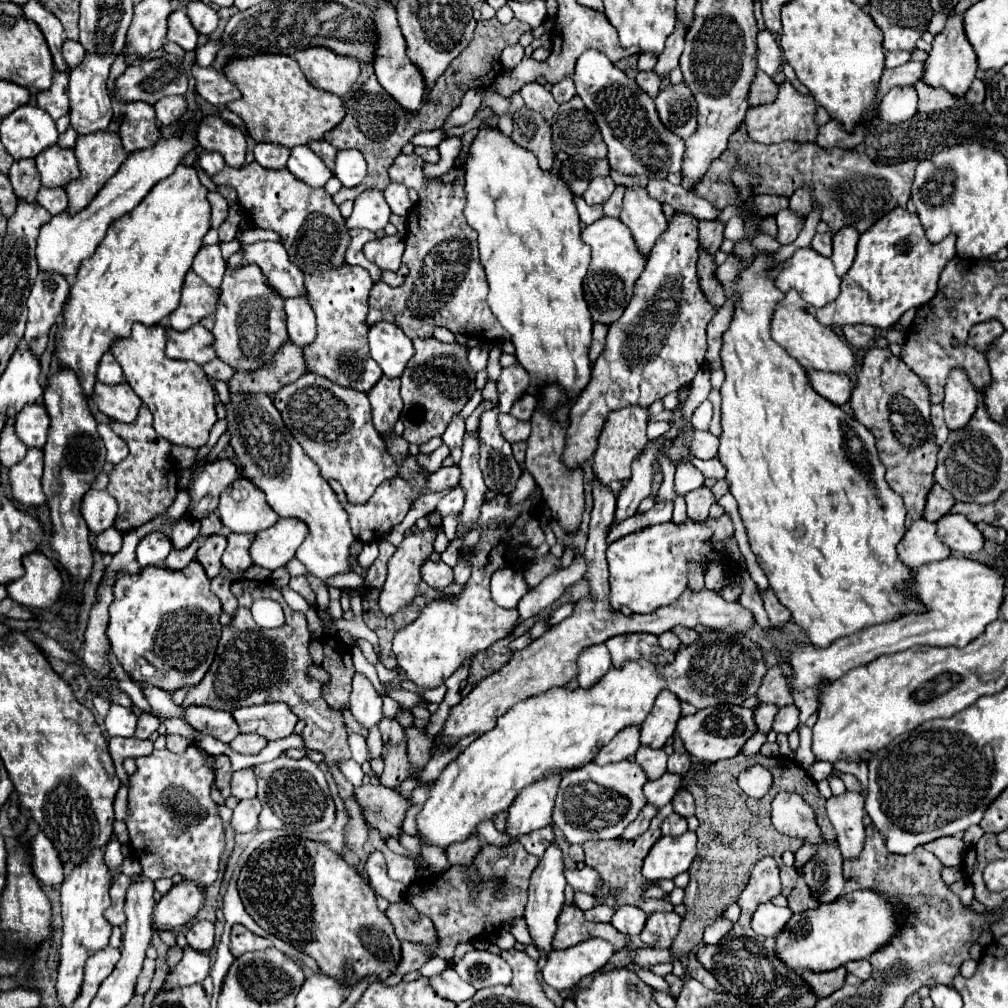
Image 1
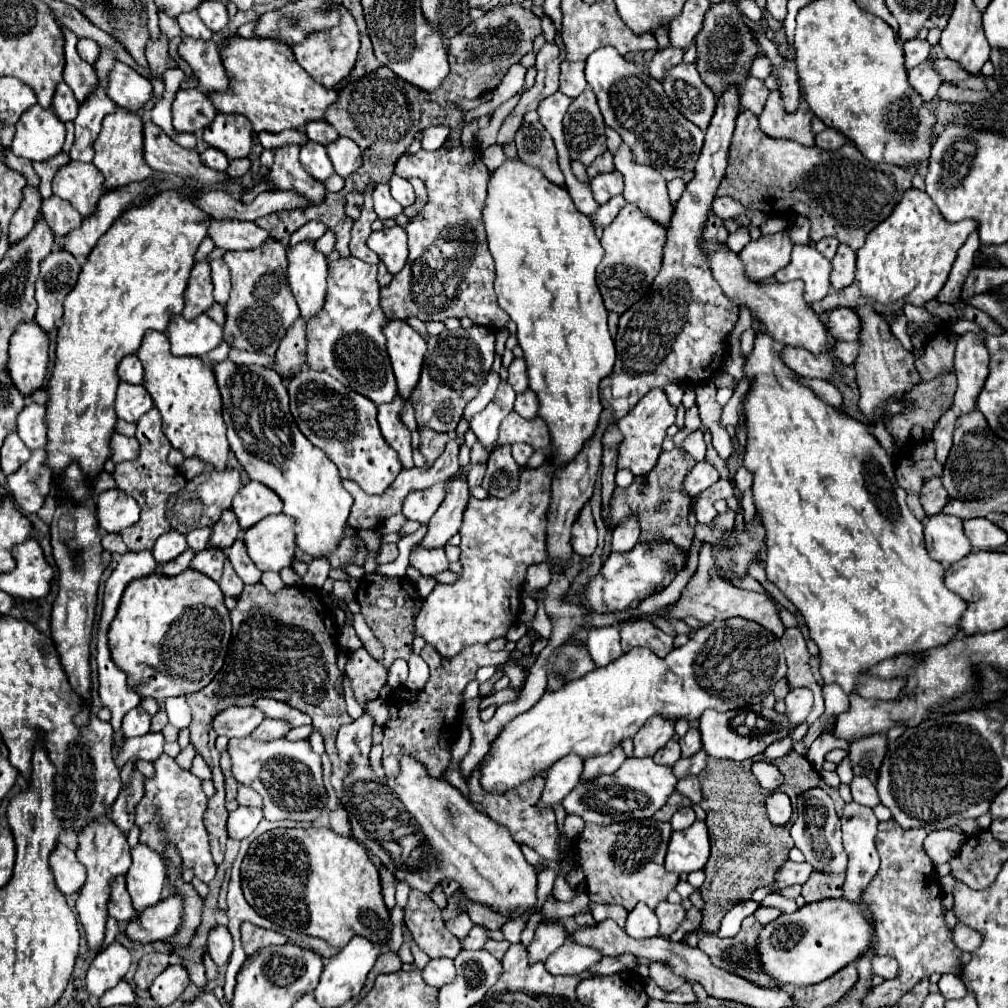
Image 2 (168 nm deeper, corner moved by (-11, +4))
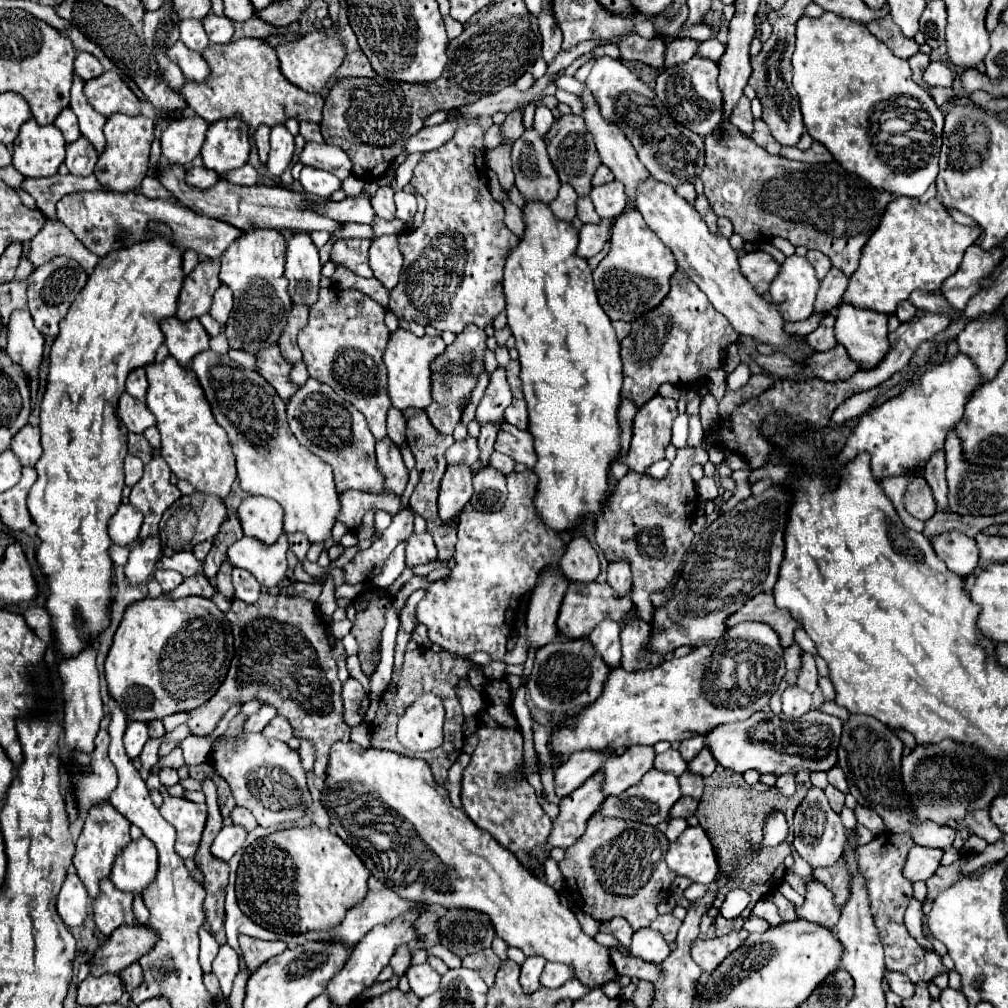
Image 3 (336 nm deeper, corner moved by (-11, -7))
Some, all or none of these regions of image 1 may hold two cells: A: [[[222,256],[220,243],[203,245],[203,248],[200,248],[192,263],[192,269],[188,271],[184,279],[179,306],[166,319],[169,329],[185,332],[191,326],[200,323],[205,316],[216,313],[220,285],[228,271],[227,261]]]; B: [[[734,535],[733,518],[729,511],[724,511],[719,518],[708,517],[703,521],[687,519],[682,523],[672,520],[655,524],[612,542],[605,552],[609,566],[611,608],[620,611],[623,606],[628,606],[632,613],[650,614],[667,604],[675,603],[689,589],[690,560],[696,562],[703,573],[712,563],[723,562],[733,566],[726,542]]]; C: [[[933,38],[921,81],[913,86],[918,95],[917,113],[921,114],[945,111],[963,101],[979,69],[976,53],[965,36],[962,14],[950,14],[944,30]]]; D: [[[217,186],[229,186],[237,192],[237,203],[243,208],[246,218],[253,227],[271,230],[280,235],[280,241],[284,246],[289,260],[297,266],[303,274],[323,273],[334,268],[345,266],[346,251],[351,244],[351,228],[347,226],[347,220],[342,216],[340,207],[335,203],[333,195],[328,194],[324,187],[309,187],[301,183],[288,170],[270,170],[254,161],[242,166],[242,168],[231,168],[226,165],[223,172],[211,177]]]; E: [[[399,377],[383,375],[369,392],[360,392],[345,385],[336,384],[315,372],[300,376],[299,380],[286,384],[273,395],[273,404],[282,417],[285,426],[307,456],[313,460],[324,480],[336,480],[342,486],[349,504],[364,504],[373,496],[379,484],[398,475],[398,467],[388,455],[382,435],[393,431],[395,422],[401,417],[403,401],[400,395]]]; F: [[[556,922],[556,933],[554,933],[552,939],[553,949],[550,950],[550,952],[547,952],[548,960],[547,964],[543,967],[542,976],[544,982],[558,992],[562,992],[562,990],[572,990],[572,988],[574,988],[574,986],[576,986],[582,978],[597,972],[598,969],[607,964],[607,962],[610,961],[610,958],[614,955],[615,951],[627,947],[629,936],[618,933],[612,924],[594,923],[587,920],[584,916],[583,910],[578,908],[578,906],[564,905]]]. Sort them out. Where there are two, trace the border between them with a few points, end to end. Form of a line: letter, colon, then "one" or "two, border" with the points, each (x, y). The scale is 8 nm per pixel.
A: two, border (190, 269), (193, 269), (209, 285), (218, 289)
B: one
C: two, border (921, 81), (932, 87), (945, 89), (958, 100)
D: one
E: two, border (367, 393), (372, 423), (381, 435)
F: two, border (553, 949), (562, 949), (587, 937), (596, 936), (605, 939), (615, 950)

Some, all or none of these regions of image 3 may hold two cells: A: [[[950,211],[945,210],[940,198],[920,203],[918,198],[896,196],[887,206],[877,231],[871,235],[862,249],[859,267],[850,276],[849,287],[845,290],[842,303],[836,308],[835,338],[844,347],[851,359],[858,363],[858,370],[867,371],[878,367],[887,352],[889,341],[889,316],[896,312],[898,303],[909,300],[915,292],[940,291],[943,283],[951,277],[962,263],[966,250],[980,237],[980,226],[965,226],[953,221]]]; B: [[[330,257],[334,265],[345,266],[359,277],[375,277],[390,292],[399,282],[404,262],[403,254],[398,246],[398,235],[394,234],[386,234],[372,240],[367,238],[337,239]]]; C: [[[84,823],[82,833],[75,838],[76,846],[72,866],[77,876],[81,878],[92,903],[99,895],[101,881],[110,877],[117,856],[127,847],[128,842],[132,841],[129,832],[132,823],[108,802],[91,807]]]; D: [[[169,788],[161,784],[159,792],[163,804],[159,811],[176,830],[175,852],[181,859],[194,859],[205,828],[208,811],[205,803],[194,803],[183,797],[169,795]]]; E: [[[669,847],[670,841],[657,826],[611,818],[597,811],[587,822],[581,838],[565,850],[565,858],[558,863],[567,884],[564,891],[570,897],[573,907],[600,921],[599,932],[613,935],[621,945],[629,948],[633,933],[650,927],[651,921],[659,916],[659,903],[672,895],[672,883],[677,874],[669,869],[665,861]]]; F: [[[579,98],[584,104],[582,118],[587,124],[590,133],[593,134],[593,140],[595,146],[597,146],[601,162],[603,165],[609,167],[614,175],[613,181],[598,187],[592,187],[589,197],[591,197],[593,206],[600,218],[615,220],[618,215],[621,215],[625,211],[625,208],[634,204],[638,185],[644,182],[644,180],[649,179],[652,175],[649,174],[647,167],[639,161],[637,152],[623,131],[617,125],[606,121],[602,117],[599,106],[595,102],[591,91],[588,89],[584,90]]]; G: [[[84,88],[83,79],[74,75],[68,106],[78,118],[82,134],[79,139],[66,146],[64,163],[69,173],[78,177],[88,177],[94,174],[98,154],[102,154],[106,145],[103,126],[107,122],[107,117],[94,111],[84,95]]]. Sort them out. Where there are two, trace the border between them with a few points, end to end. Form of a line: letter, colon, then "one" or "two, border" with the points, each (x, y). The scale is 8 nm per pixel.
A: two, border (842, 303), (849, 303), (861, 309), (883, 312), (888, 316)
B: two, border (372, 240), (367, 251), (367, 260), (374, 276)
C: one
D: one
E: two, border (600, 922), (614, 916), (622, 916), (634, 931)
F: two, border (614, 180), (618, 180), (623, 185), (623, 190), (629, 204)
G: two, border (82, 133), (91, 143), (98, 153)

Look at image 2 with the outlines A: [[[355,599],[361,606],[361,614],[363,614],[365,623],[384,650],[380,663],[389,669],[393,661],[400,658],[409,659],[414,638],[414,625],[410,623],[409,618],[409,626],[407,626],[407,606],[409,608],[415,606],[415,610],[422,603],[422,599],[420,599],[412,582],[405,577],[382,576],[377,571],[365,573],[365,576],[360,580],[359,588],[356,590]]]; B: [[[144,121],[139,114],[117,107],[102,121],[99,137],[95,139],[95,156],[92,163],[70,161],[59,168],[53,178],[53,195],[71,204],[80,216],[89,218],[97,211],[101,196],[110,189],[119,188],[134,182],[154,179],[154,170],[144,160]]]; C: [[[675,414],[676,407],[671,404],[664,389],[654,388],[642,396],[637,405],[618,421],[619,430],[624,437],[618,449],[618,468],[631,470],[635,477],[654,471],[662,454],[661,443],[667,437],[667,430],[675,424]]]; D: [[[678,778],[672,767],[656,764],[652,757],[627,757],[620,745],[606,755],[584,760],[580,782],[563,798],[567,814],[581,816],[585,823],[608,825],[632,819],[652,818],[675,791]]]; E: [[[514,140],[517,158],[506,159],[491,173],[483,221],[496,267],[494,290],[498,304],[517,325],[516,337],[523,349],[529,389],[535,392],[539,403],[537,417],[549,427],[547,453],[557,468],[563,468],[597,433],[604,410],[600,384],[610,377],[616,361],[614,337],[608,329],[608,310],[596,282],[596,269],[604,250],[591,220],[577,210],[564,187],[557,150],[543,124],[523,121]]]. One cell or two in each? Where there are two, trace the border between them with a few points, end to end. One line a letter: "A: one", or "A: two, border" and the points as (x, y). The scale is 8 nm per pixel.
A: one
B: two, border (91, 163), (103, 176), (103, 184), (109, 189)
C: one
D: two, border (628, 757), (613, 773), (599, 775), (595, 779), (580, 781)
E: two, border (517, 156), (525, 163), (536, 167), (551, 182), (563, 186)

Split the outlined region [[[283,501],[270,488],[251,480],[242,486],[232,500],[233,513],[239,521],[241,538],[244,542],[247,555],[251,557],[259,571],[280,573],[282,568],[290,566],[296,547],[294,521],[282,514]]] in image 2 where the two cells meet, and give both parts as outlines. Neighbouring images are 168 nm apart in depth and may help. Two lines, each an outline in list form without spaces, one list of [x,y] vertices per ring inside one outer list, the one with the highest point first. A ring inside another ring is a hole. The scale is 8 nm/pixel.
[[[251,480],[242,486],[232,500],[233,513],[236,514],[240,528],[246,528],[257,524],[267,516],[282,513],[283,501],[275,495],[270,488]]]
[[[279,513],[258,520],[257,524],[253,524],[251,527],[246,528],[245,531],[241,531],[241,538],[247,555],[251,557],[252,563],[255,563],[260,572],[272,571],[280,573],[282,568],[289,567],[292,564],[296,549],[294,521],[285,514]]]

